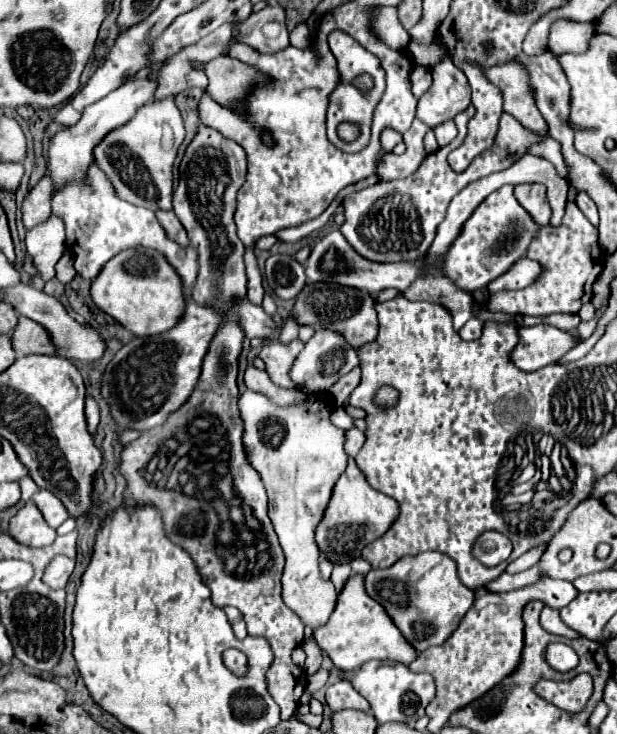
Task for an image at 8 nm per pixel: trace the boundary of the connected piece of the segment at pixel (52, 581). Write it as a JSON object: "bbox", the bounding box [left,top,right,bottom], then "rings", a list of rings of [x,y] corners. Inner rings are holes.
{"bbox":[43,555,75,589],"rings":[[[57,555],[45,569],[43,581],[51,587],[51,589],[61,589],[67,585],[69,575],[73,573],[75,567],[75,559],[69,559],[65,555]]]}

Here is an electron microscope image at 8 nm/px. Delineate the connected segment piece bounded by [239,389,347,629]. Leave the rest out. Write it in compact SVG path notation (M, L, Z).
M247 389L239 397L239 413L243 419L243 445L245 445L247 461L261 475L261 481L267 489L269 519L273 521L273 527L275 527L281 547L285 551L285 571L283 571L283 579L281 579L283 581L283 599L295 613L299 613L299 617L303 617L305 625L315 629L315 627L321 627L323 623L327 623L327 619L335 607L335 599L337 599L337 591L335 591L333 583L325 581L319 573L319 547L315 543L315 529L317 529L319 521L323 519L323 513L327 509L335 481L347 467L347 453L343 449L345 431L337 429L331 423L331 413L335 407L331 393L323 393L323 391L321 393L303 391L303 393L305 393L303 401L299 401L295 405L279 407L273 401L269 401L263 393L255 393L255 391Z

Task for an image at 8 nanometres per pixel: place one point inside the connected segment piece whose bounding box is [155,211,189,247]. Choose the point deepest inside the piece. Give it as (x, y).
(176, 231)

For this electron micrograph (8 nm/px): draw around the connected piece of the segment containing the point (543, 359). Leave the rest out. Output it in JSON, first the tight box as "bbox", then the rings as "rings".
{"bbox":[511,325,579,373],"rings":[[[553,325],[519,327],[519,337],[521,341],[511,353],[511,359],[519,369],[529,373],[557,363],[569,349],[579,343],[575,333],[557,329]]]}

